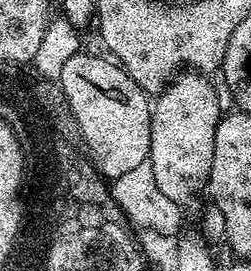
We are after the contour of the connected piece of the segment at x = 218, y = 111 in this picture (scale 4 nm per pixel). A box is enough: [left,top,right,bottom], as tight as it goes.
[150,70,224,214]

